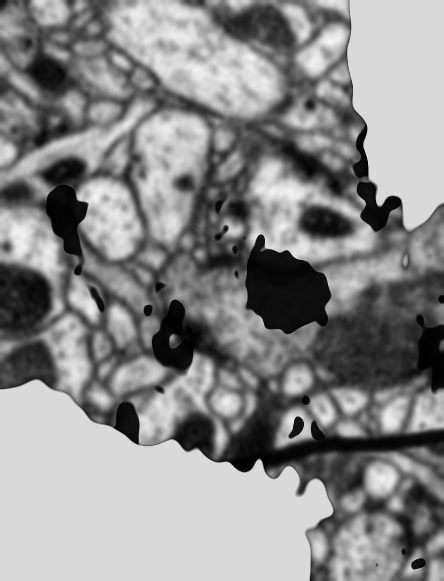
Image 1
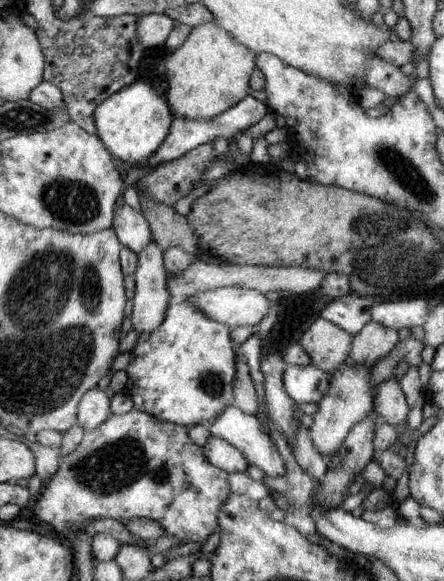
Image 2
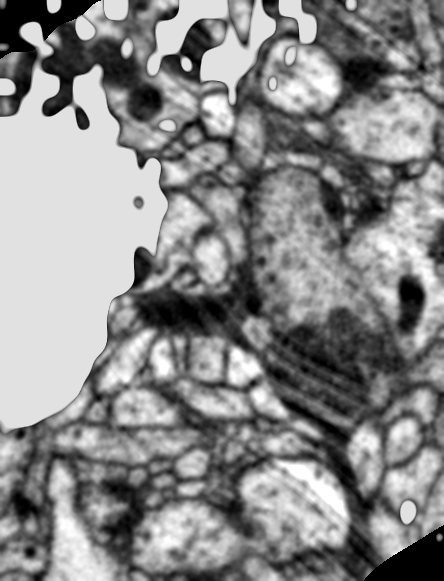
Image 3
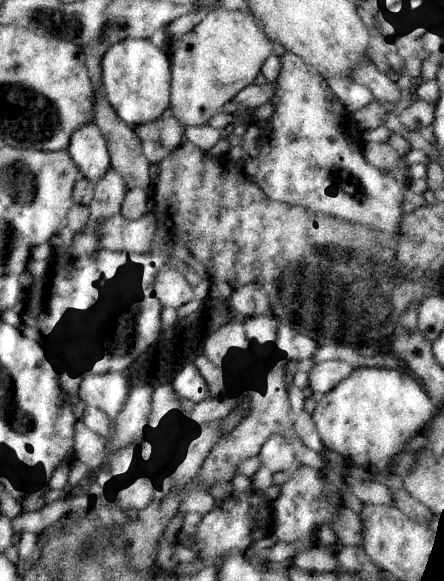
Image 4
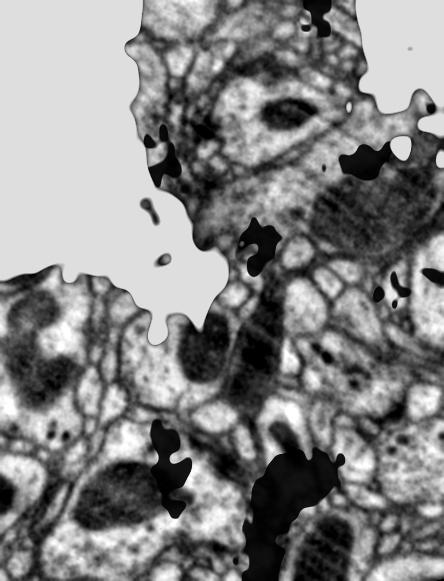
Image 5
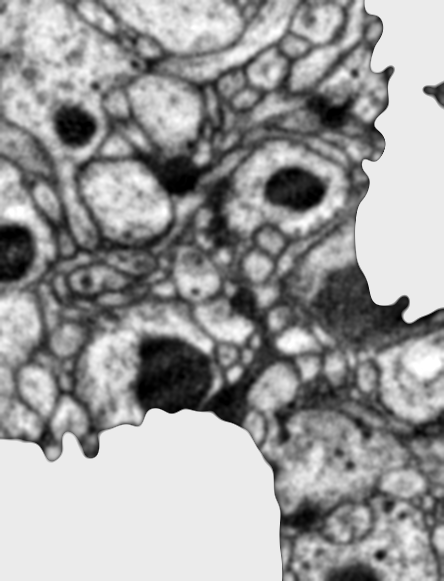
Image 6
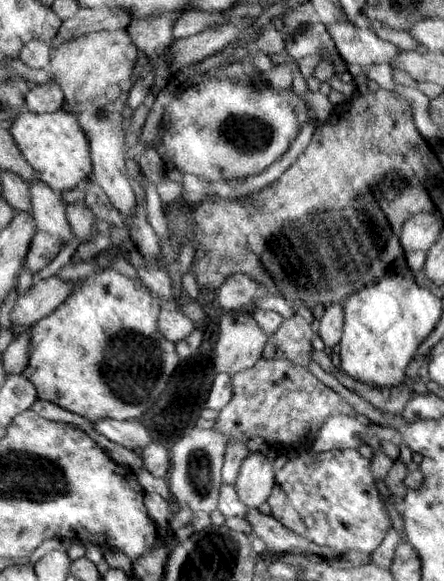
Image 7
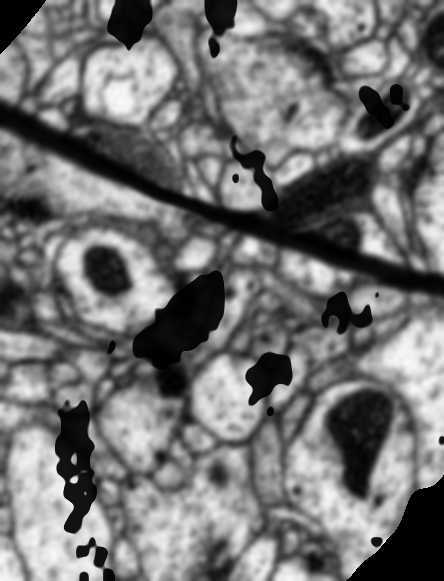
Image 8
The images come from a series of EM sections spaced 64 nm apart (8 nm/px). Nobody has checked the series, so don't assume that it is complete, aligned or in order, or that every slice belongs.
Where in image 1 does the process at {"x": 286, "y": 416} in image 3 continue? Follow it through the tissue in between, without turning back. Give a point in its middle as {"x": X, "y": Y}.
{"x": 350, "y": 400}

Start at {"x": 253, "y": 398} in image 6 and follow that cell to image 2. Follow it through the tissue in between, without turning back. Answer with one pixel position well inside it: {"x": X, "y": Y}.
{"x": 327, "y": 345}

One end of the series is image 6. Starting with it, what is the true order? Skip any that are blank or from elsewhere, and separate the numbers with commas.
6, 8, 7, 5, 1, 4, 3, 2

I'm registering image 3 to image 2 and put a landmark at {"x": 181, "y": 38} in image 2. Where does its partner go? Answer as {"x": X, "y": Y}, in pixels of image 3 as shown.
{"x": 408, "y": 86}

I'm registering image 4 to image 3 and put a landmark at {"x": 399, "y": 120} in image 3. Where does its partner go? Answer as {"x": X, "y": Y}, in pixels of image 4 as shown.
{"x": 223, "y": 45}

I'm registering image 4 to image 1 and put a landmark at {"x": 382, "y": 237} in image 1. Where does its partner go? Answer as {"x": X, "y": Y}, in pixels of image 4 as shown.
{"x": 382, "y": 208}

